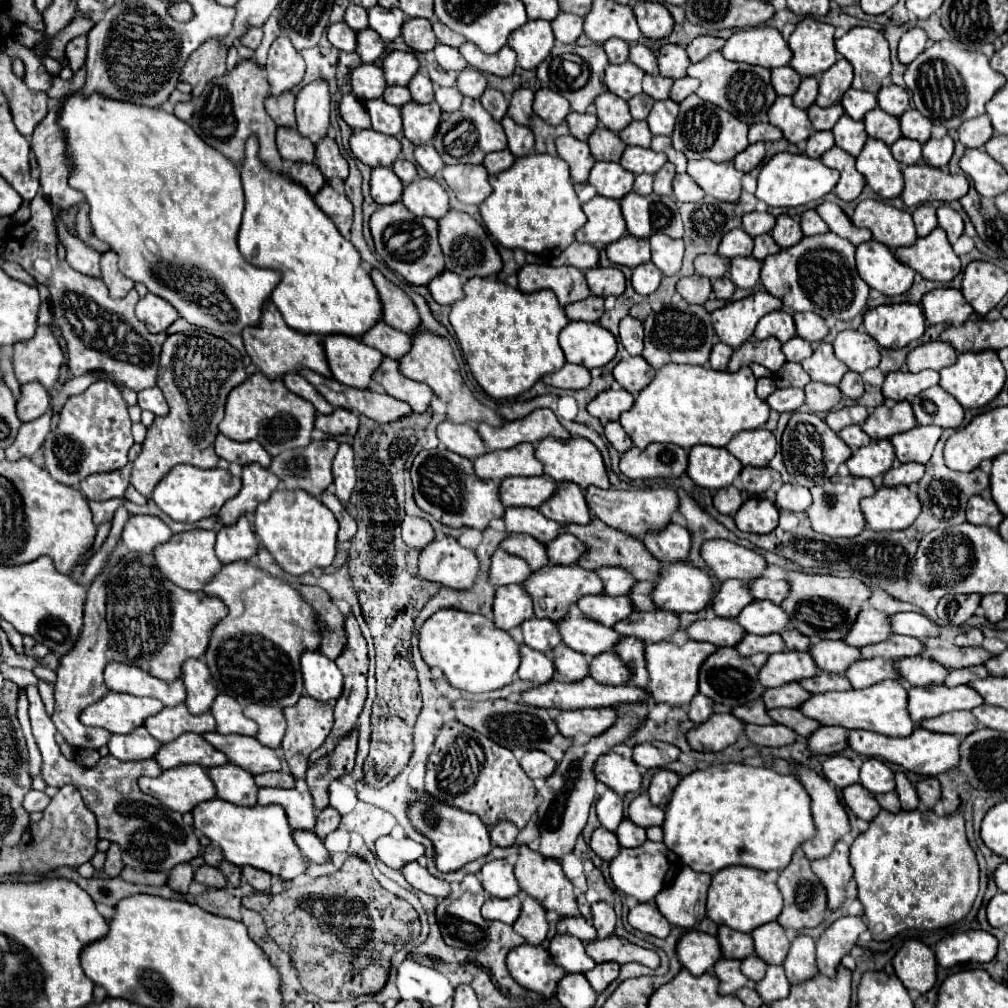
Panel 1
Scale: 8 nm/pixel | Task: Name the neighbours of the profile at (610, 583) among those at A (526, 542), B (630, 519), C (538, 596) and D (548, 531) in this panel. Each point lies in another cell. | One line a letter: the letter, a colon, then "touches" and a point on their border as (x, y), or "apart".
A: apart
B: apart
C: touches (601, 581)
D: apart

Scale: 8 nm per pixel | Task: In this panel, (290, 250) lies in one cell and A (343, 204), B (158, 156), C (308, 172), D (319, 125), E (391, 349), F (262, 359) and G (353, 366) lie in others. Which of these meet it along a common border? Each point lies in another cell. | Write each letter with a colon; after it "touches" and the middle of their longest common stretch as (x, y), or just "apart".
A: touches (329, 218)
B: touches (237, 235)
C: touches (300, 184)
D: apart
E: touches (370, 328)
F: touches (288, 324)
G: touches (342, 334)

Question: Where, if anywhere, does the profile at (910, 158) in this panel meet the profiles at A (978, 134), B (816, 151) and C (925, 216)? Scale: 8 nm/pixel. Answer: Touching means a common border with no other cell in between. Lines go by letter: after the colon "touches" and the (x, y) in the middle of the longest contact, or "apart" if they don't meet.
A: apart
B: apart
C: apart

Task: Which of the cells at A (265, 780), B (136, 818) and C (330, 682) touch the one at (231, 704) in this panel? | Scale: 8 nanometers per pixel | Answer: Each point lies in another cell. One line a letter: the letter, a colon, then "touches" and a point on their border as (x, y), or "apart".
A: apart
B: apart
C: apart

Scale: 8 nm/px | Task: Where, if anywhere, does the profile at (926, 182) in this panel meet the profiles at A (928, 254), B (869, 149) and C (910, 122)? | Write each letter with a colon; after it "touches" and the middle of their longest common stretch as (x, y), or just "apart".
A: apart
B: touches (903, 180)
C: apart

